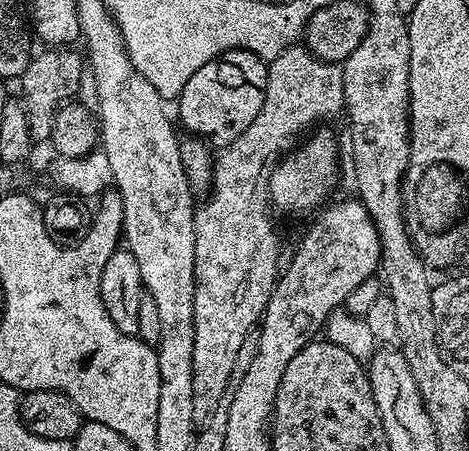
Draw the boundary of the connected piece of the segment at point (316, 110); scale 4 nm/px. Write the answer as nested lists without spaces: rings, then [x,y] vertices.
[[[293,46],[288,48],[282,54],[278,54],[278,58],[274,58],[268,64],[268,81],[266,82],[266,90],[264,91],[264,101],[262,102],[262,110],[258,110],[258,118],[254,118],[254,122],[250,122],[250,126],[246,126],[246,130],[234,143],[229,144],[215,157],[214,167],[212,169],[212,182],[210,191],[207,193],[208,201],[204,205],[197,207],[194,212],[194,234],[196,241],[194,242],[194,274],[196,275],[196,289],[194,290],[194,322],[196,323],[196,333],[194,334],[194,354],[192,355],[192,385],[194,386],[194,416],[197,425],[204,424],[206,418],[210,418],[210,414],[214,413],[214,406],[218,404],[219,395],[225,389],[226,382],[229,379],[230,370],[233,369],[234,357],[237,356],[237,351],[241,349],[242,342],[245,341],[248,333],[259,325],[263,315],[264,308],[268,304],[268,299],[276,286],[278,279],[278,267],[276,263],[280,260],[280,236],[276,233],[276,224],[272,221],[274,217],[273,209],[270,207],[268,199],[268,179],[272,176],[272,169],[276,167],[278,161],[285,154],[293,151],[297,147],[298,139],[296,136],[303,137],[305,134],[311,133],[313,129],[323,120],[332,120],[336,115],[341,115],[344,108],[344,69],[340,64],[331,64],[325,60],[320,60],[318,57],[309,52],[303,46]]]

